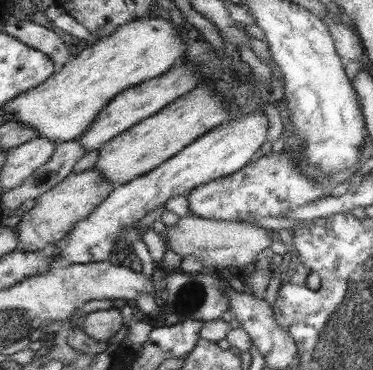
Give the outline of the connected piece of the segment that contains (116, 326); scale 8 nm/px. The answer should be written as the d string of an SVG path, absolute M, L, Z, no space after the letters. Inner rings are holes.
M117 306L108 310L92 311L84 317L81 332L85 333L85 337L97 342L108 342L121 328L123 322Z

